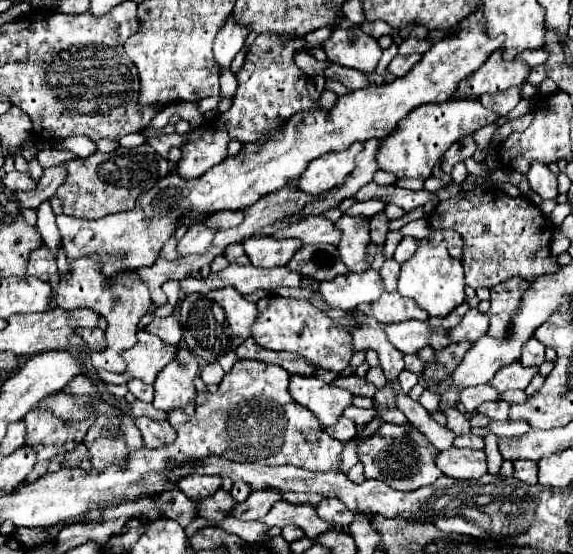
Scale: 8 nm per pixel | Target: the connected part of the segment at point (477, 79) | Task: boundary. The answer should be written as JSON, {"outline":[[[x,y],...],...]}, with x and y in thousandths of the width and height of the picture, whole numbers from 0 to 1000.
{"outline":[[[867,88],[850,103],[850,110],[829,132],[822,132],[815,143],[801,150],[798,168],[815,175],[836,175],[843,168],[860,171],[895,153],[916,150],[920,135],[923,135],[923,121],[916,114],[878,110],[874,88]]]}

